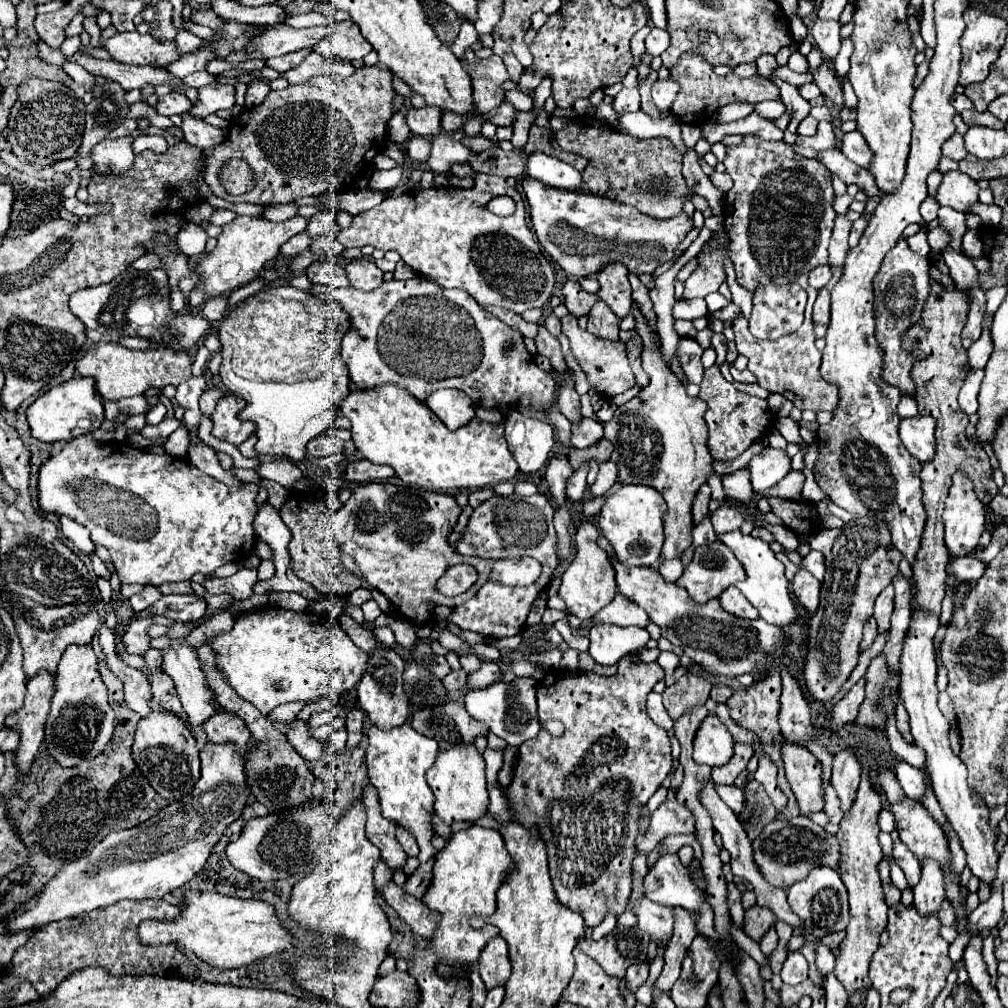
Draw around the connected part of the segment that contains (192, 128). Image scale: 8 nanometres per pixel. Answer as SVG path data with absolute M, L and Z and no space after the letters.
M183 114L183 126L181 126L181 130L185 134L185 140L191 146L197 146L201 150L209 150L209 148L217 146L227 136L225 130L209 126L207 122L195 122L195 118L191 118L189 114Z

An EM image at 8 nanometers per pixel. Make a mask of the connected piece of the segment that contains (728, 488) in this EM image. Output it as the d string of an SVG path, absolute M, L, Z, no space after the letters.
M741 468L733 474L727 474L721 478L723 480L723 490L727 496L733 496L733 498L739 498L739 500L749 500L753 496L753 490L751 490L751 482L747 478L747 470Z

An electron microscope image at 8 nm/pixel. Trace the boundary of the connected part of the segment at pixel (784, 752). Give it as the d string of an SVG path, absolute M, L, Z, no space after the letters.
M785 736L781 740L781 756L785 762L787 780L799 802L801 814L821 812L821 764L815 760L811 752L805 750L805 746L791 742Z

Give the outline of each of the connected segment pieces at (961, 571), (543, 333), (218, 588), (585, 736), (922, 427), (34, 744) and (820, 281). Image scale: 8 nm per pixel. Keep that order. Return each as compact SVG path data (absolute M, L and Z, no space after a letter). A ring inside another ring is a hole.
M963 556L963 558L957 558L955 562L949 564L949 574L955 574L959 582L975 582L983 576L985 572L985 562L977 560L977 558L971 558L971 556Z
M539 324L539 334L535 336L535 346L537 346L537 352L541 356L547 356L551 366L557 370L557 372L565 372L567 370L567 364L565 364L565 358L561 354L561 344L555 336L551 336L547 332L547 328L543 324Z
M239 568L233 576L227 578L211 578L203 582L203 588L213 594L231 594L237 600L249 598L253 594L253 586L257 582L257 570Z
M627 656L619 662L619 670L617 674L613 676L599 676L599 674L593 674L593 672L569 672L569 670L549 670L547 676L541 680L541 684L537 686L537 712L539 712L539 722L543 724L545 720L559 720L563 722L565 726L565 734L561 738L553 738L545 728L539 730L539 734L527 742L523 742L519 746L519 762L517 762L517 768L515 768L515 778L513 782L509 784L507 788L507 794L513 802L513 810L515 810L515 818L525 824L525 826L537 826L541 838L545 840L547 844L547 852L549 852L549 870L551 870L551 880L553 880L553 886L555 886L555 892L557 892L557 898L563 906L579 912L583 918L585 918L585 926L593 928L597 926L603 916L607 912L615 912L615 914L623 914L627 910L627 904L629 904L629 896L631 896L631 862L637 854L635 850L635 838L639 834L639 814L641 814L641 808L647 804L647 800L657 792L657 788L663 784L667 772L671 770L671 746L669 746L669 736L663 728L659 728L649 716L647 716L647 708L645 708L645 702L647 702L647 694L651 692L651 688L663 678L663 668L657 664L657 662L651 662L651 664L645 664L645 662L639 662L637 656ZM549 758L555 758L555 764L549 762Z
M913 416L903 418L899 424L899 436L905 448L919 460L927 462L935 454L935 418Z
M41 670L35 678L27 682L27 696L23 710L17 710L5 722L7 728L19 732L21 742L15 750L15 766L23 774L31 772L31 766L39 754L53 692L55 692L55 676Z
M819 266L819 268L811 270L811 274L809 274L809 286L815 290L821 290L829 280L831 280L831 268L829 266Z

